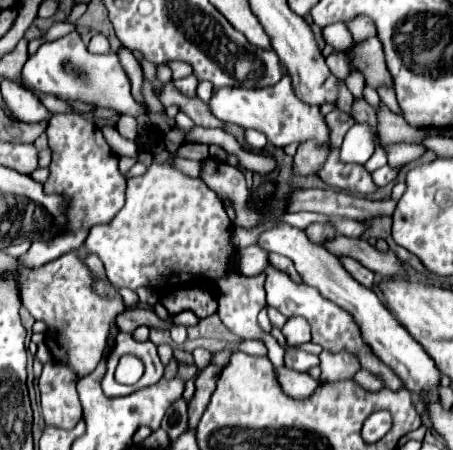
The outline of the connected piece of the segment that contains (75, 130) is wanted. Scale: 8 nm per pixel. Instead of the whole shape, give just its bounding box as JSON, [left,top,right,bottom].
[18,113,126,269]

